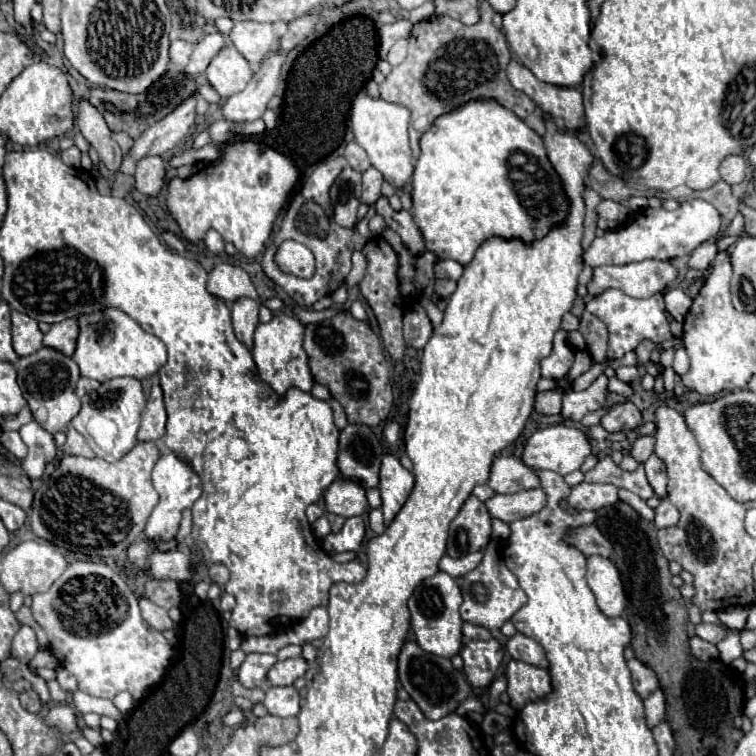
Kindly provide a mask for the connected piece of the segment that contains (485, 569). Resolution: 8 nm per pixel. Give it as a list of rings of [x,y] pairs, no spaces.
[[[491,541],[485,549],[485,557],[481,561],[481,565],[473,571],[469,571],[467,575],[463,575],[459,579],[461,585],[461,593],[463,593],[463,605],[461,605],[461,619],[487,627],[487,629],[499,629],[507,619],[513,617],[513,613],[517,613],[527,597],[523,593],[523,589],[519,587],[517,577],[507,569],[507,565],[501,559],[501,553],[497,549],[497,543]]]

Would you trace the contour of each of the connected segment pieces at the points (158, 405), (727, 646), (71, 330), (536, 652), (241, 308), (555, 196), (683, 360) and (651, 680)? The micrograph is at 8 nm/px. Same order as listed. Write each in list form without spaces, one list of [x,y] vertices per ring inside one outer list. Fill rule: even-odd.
[[[153,385],[147,407],[141,415],[141,427],[137,433],[139,441],[157,441],[165,435],[165,405],[163,405],[163,391],[159,385]]]
[[[729,633],[729,637],[725,637],[721,643],[717,643],[717,649],[721,653],[721,659],[729,665],[733,659],[743,655],[743,647],[739,643],[739,633]]]
[[[65,319],[57,325],[51,325],[51,331],[43,337],[43,345],[61,349],[61,353],[65,355],[73,355],[77,345],[77,335],[79,335],[77,319]]]
[[[517,633],[507,641],[507,651],[517,661],[525,661],[529,665],[537,665],[537,667],[549,669],[549,661],[545,657],[545,649],[537,641],[533,641],[531,637],[525,637],[523,633]]]
[[[249,297],[237,299],[233,303],[233,307],[231,307],[231,313],[233,313],[233,329],[235,329],[237,339],[251,349],[251,345],[253,345],[253,331],[259,325],[259,319],[257,319],[259,301],[249,299]]]
[[[469,101],[461,109],[441,115],[421,137],[421,157],[417,159],[411,183],[411,215],[423,233],[427,251],[437,255],[437,259],[453,259],[461,265],[467,265],[479,245],[489,237],[521,239],[525,243],[533,243],[543,239],[551,229],[561,227],[569,213],[569,199],[557,171],[547,159],[543,139],[515,113],[497,105],[495,101]],[[519,151],[527,157],[535,157],[543,173],[529,175],[517,167],[511,167],[509,157]]]
[[[683,349],[675,351],[675,361],[673,361],[673,369],[677,375],[685,375],[689,371],[689,357]]]
[[[629,659],[627,661],[627,667],[631,671],[631,677],[633,677],[633,687],[635,687],[635,693],[641,697],[641,699],[647,699],[657,687],[657,675],[647,667],[643,665],[639,659]]]

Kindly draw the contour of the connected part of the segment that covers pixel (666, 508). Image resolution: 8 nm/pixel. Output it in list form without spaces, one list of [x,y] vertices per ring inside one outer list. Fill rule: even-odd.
[[[661,499],[659,507],[655,509],[655,527],[657,529],[665,529],[665,527],[671,527],[671,525],[677,525],[679,521],[679,513],[677,509],[667,501],[667,499]]]

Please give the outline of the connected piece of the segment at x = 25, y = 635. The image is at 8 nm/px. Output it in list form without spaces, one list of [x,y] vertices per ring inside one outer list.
[[[21,627],[13,639],[13,657],[19,659],[21,663],[29,663],[33,659],[33,655],[37,653],[39,645],[37,645],[37,639],[35,639],[35,633],[31,627]]]

